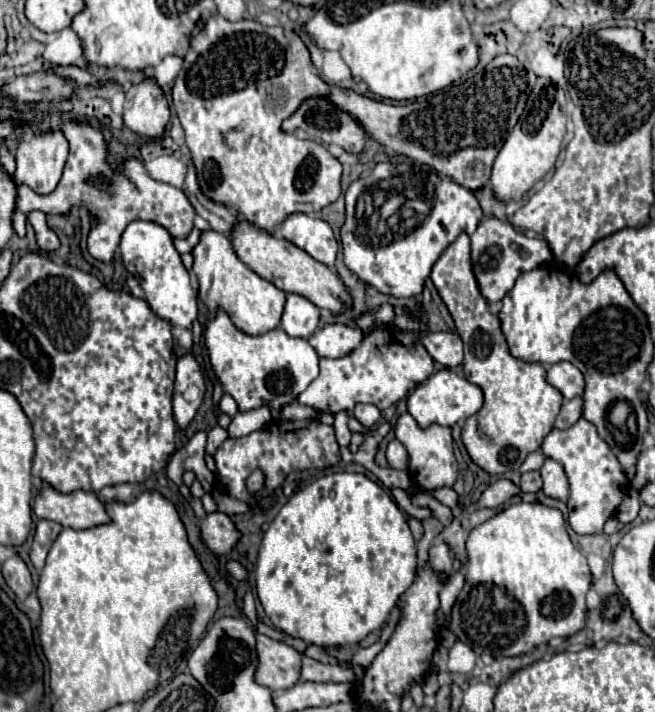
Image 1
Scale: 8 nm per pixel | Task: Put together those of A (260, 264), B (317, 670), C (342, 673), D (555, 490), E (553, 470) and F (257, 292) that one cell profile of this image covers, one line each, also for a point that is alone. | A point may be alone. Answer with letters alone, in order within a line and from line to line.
A
B C
D E
F

